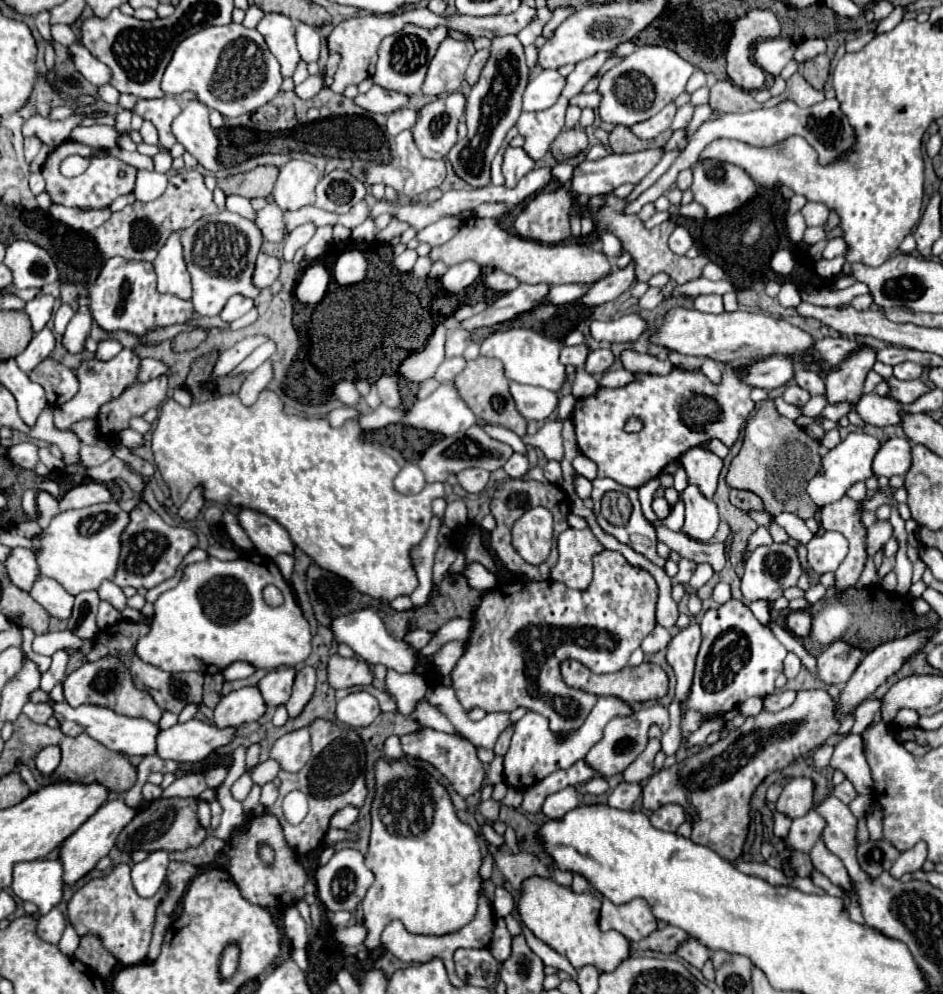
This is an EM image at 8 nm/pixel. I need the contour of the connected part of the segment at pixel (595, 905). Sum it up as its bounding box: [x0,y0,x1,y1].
[517,877,629,971]

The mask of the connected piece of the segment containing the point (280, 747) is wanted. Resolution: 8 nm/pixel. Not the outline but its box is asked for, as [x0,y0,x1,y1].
[269,729,311,773]

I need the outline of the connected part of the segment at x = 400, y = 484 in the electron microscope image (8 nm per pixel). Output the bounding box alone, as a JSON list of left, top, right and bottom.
[395,463,425,493]

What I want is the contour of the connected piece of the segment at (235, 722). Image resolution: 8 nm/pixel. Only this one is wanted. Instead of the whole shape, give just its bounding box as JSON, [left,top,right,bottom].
[215,687,265,727]

